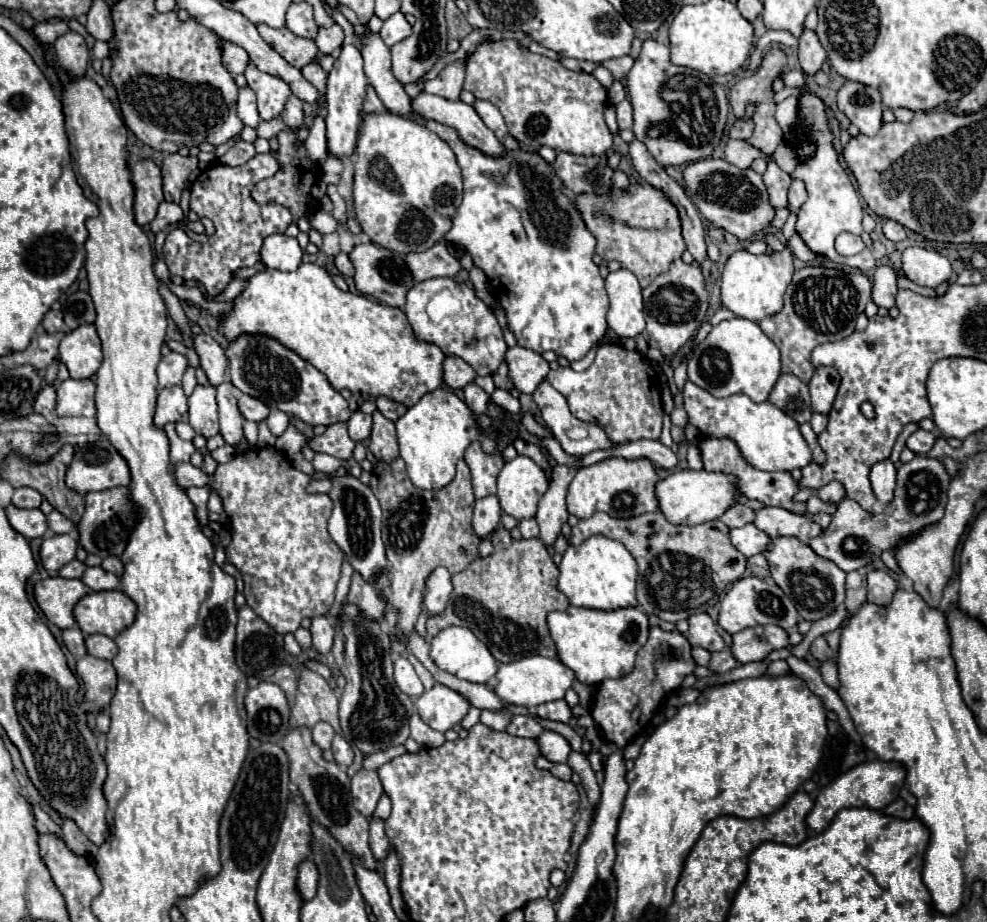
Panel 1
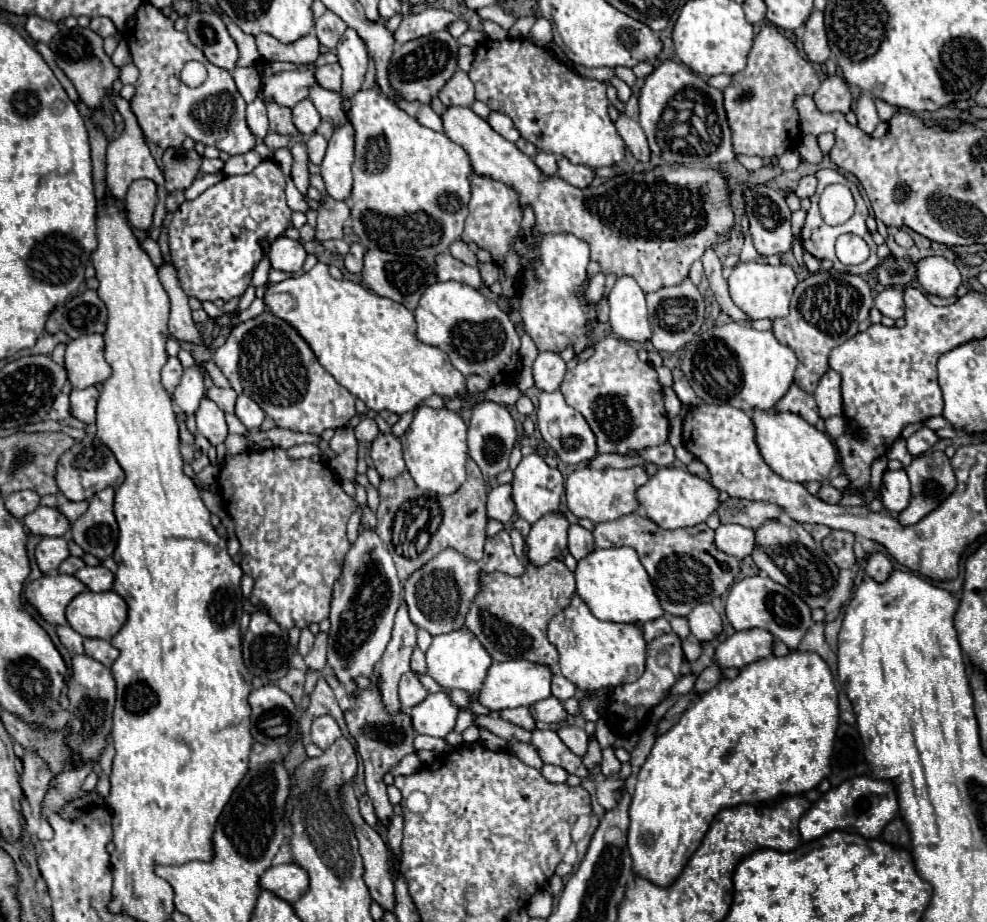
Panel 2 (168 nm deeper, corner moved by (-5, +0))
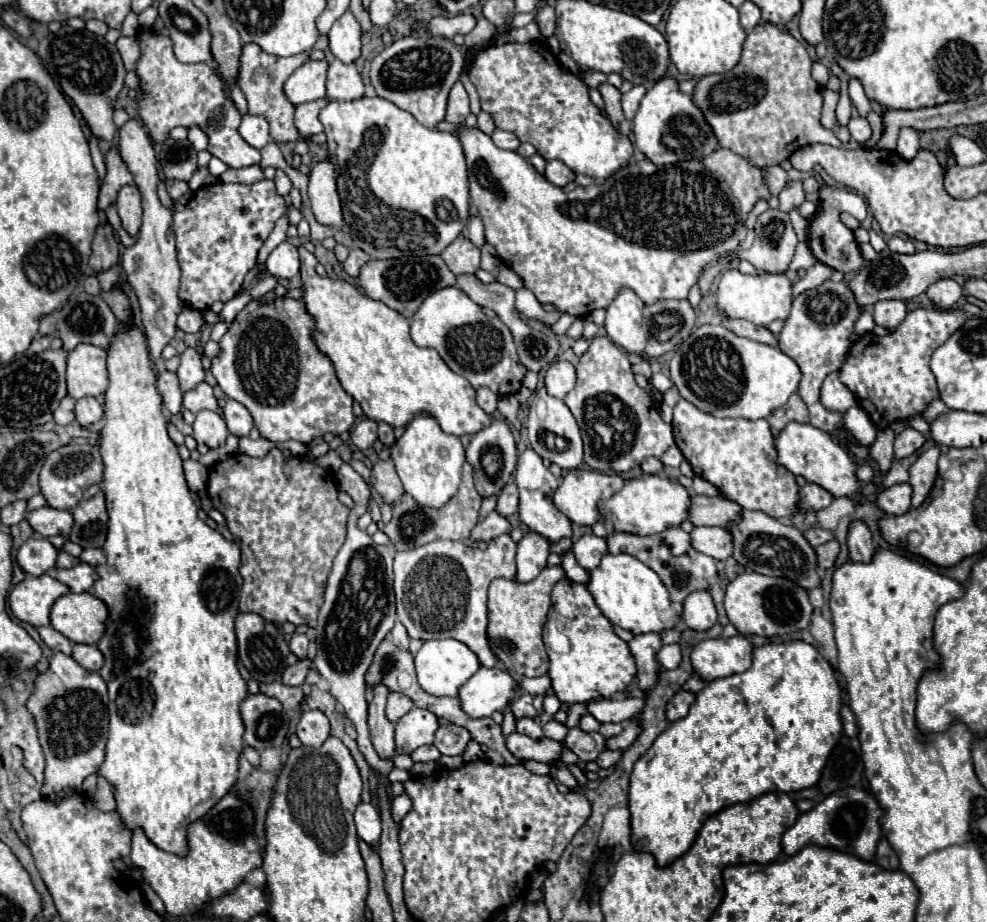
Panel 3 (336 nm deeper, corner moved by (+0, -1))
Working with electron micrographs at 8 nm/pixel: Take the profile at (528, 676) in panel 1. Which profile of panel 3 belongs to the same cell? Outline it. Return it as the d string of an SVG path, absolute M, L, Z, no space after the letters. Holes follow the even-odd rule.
M479 667L479 671L459 689L463 711L469 717L491 717L493 711L503 711L521 691L519 681L507 669Z

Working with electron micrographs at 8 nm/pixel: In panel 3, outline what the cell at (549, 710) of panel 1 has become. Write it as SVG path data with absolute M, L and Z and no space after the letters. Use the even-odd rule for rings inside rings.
M521 693L521 695L517 695L513 701L511 701L511 711L513 711L513 715L515 717L531 717L531 719L535 719L539 713L537 713L537 709L533 707L533 695L529 695L529 693Z

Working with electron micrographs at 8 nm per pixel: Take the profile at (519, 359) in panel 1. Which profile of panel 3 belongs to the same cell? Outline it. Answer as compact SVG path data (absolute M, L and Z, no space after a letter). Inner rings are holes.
M555 361L545 371L545 389L549 395L563 399L575 385L575 367L569 361Z

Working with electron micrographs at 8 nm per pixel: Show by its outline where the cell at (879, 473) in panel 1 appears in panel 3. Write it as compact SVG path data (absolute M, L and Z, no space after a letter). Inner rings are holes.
M897 483L885 491L881 491L875 499L875 505L887 515L903 515L911 507L911 485Z

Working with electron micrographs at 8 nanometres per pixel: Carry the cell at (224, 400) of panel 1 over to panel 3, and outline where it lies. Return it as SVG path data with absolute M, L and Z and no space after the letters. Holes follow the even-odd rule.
M199 383L193 391L185 393L183 395L183 407L189 409L191 413L197 413L201 409L211 409L211 411L217 411L217 399L213 395L213 389L209 383Z

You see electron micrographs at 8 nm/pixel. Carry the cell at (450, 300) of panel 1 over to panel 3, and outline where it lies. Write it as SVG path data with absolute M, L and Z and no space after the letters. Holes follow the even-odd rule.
M445 287L431 293L411 317L411 339L419 347L437 349L451 371L463 375L473 387L489 387L493 393L519 391L525 369L519 367L517 349L509 327L499 317L489 317L461 289Z

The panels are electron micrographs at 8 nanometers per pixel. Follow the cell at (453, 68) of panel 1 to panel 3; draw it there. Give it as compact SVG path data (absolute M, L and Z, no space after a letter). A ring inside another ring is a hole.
M457 81L449 93L449 101L447 101L447 115L445 119L449 123L463 123L465 117L469 115L469 97L467 97L467 91L463 87L461 81Z

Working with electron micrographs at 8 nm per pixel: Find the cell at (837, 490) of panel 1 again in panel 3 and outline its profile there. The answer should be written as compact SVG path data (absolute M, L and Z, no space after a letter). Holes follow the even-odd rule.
M807 483L803 487L803 495L805 495L803 497L803 507L811 507L815 511L821 511L821 509L829 507L831 501L833 501L833 495L829 491L825 491L823 487L813 485L813 483Z

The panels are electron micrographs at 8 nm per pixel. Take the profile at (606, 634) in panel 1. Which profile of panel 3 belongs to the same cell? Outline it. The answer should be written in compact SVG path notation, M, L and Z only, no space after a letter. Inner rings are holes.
M561 579L553 591L551 591L551 609L547 615L547 623L543 629L543 641L547 647L547 655L551 659L549 677L553 681L555 695L563 703L589 703L599 697L615 697L617 693L625 691L631 681L635 679L637 665L633 661L633 655L629 653L629 645L613 631L613 625L603 617L599 607L595 605L593 597L581 583L573 583L569 579Z

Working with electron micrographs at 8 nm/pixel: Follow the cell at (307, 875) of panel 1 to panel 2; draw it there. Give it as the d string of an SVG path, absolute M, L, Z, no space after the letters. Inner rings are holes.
M282 864L282 866L268 868L260 876L258 886L292 904L294 900L298 900L298 896L302 896L302 892L306 892L308 876L296 864Z

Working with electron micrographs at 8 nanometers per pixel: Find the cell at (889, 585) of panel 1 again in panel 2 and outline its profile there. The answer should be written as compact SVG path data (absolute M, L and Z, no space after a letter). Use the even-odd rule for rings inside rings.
M874 552L866 560L866 574L874 576L874 580L886 580L886 576L890 576L890 572L892 572L892 564L882 552Z

